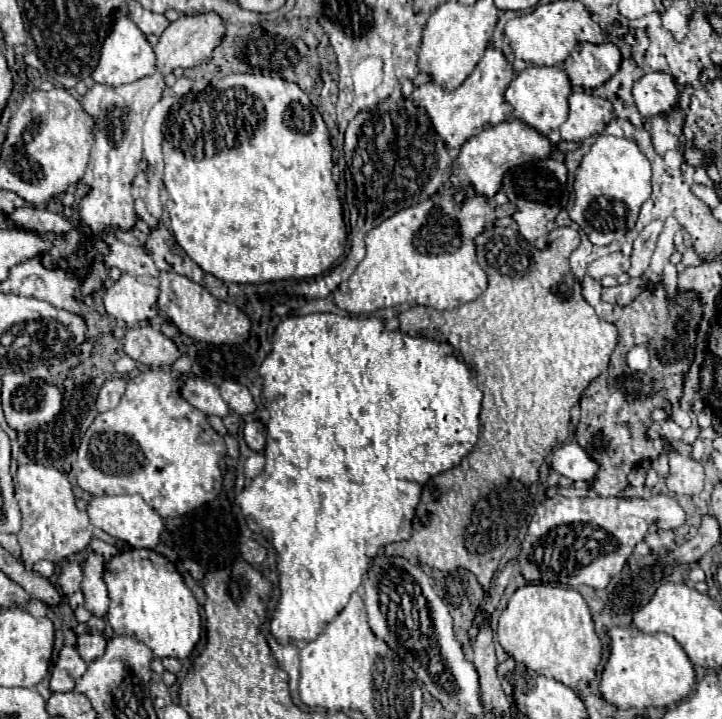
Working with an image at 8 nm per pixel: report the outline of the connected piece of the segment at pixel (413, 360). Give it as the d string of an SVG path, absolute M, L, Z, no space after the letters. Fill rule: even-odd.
M307 314L307 316L289 316L285 318L273 334L273 350L263 360L259 374L263 378L263 396L265 408L269 410L269 422L266 425L267 443L265 446L265 470L251 480L251 484L237 494L235 502L241 506L247 524L257 534L269 534L277 556L279 556L279 590L281 598L277 610L271 618L271 634L279 642L309 642L319 636L323 626L331 622L349 602L351 594L361 586L363 576L367 574L367 566L373 562L377 552L391 542L407 540L411 536L411 520L415 514L415 506L421 496L423 484L461 462L465 454L475 446L479 436L479 412L481 412L481 390L477 386L477 378L471 368L459 360L449 344L441 344L429 338L411 338L399 330L391 332L385 328L383 318L351 318L337 314Z

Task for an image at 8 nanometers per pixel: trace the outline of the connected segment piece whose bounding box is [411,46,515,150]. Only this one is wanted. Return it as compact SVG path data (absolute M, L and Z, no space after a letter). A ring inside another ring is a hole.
M489 46L485 50L483 58L479 60L477 68L473 70L473 74L459 88L445 90L443 86L429 82L429 84L415 88L411 98L415 100L417 106L423 106L427 110L435 130L445 140L447 148L455 150L455 148L461 148L471 136L477 136L483 130L497 126L497 124L511 118L513 106L505 102L503 94L505 94L505 90L513 78L515 78L515 70L507 62L505 54L501 50Z

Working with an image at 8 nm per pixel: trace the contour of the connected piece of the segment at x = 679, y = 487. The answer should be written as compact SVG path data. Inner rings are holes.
M685 446L679 454L669 454L669 474L667 488L677 496L695 496L703 490L705 474L703 466L689 456L691 446Z

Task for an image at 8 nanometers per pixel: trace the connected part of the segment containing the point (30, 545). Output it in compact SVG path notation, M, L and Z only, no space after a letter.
M29 462L25 466L19 466L17 470L17 482L21 488L19 508L21 508L21 530L17 532L17 540L21 546L21 560L29 566L33 566L39 560L51 560L51 562L63 562L65 558L73 554L81 554L87 550L93 538L101 538L103 542L115 544L121 552L129 550L131 546L93 528L89 522L87 512L81 512L75 502L75 494L71 490L69 480L57 470L47 468L41 462Z

